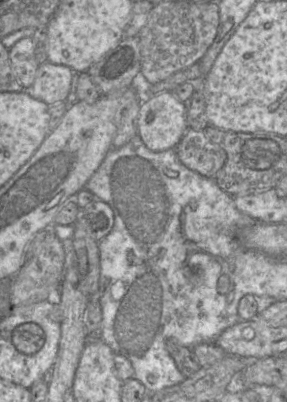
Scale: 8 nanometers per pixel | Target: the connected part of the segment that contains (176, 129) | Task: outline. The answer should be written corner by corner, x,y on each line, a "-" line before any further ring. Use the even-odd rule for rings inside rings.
162,92
143,97
137,120
137,131
145,146
153,152
175,148
186,133
187,104
180,101
173,92

